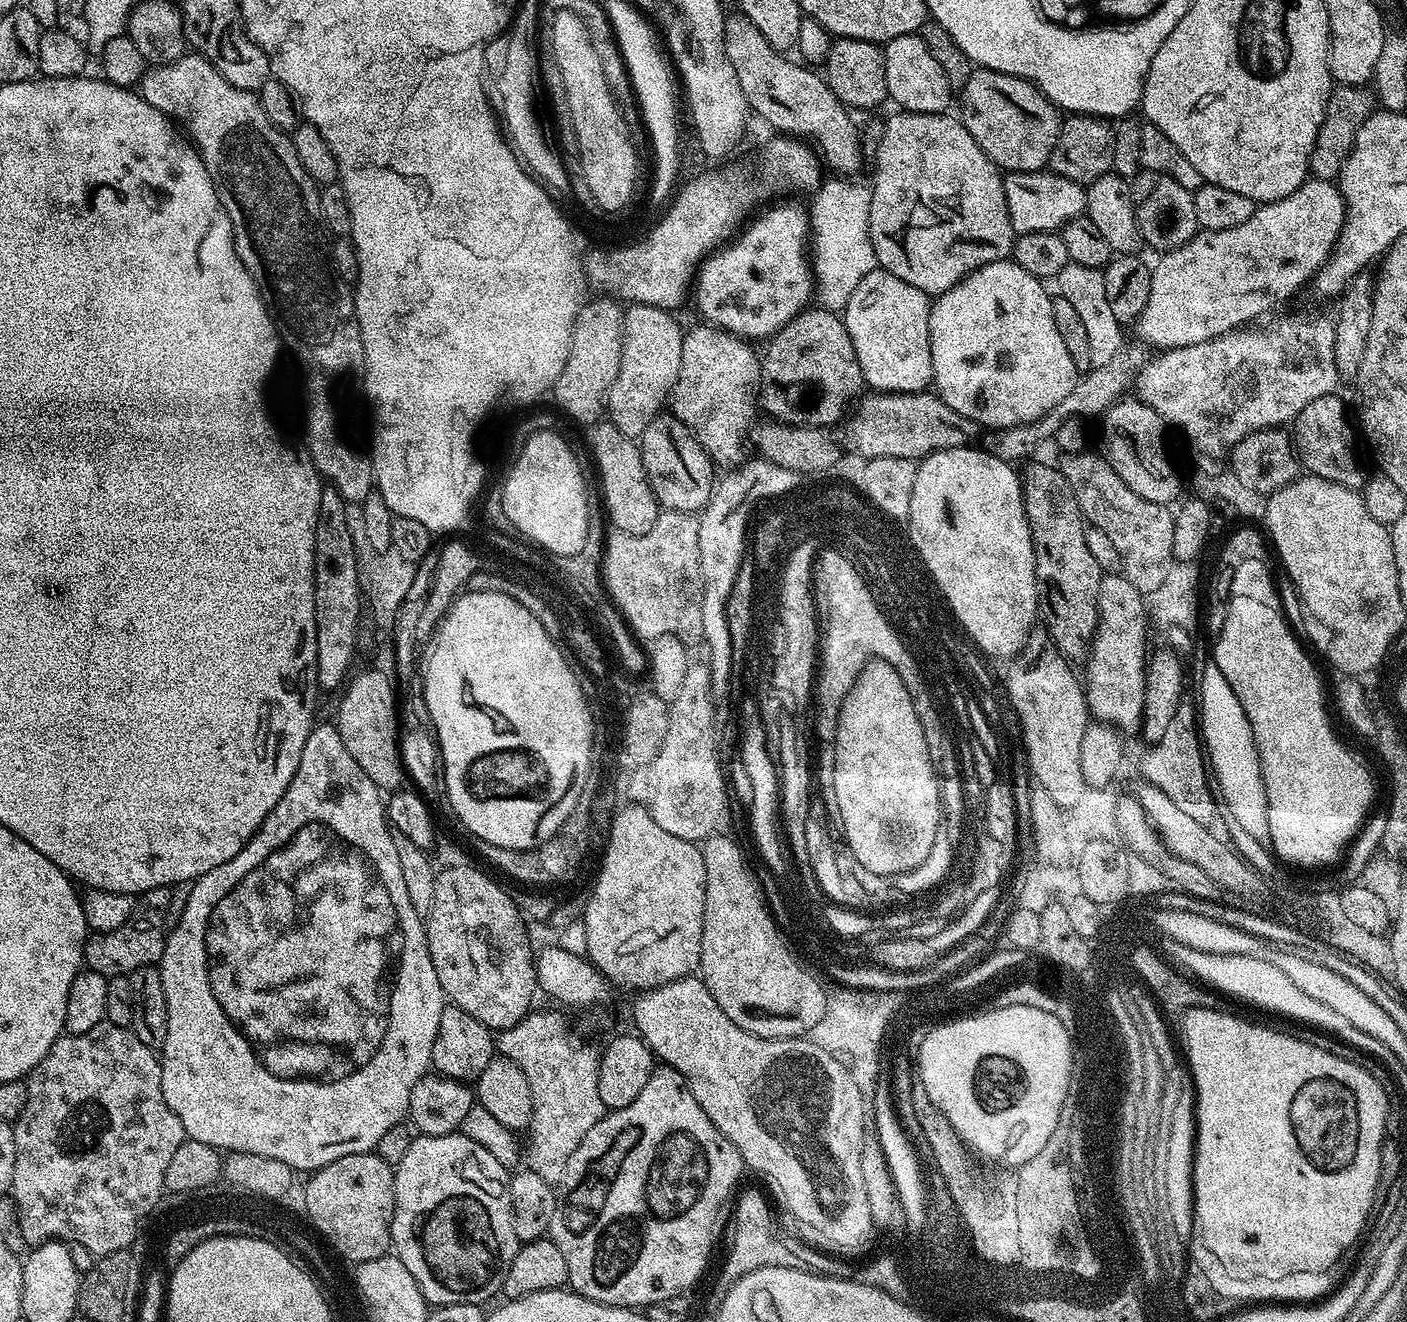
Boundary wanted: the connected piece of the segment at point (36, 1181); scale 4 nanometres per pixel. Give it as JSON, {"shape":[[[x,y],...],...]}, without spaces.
{"shape":[[[107,1022],[94,1026],[94,1030],[90,1030],[86,1034],[74,1034],[69,1036],[61,1034],[57,1040],[52,1043],[50,1050],[42,1058],[42,1062],[38,1062],[38,1066],[33,1068],[26,1077],[28,1086],[28,1097],[26,1098],[26,1110],[22,1110],[20,1117],[14,1121],[14,1146],[16,1147],[16,1161],[14,1162],[14,1178],[12,1179],[12,1187],[10,1194],[16,1200],[16,1205],[20,1211],[20,1222],[22,1226],[22,1236],[28,1246],[37,1244],[47,1244],[49,1240],[58,1240],[61,1242],[72,1242],[76,1239],[82,1247],[88,1252],[93,1252],[93,1257],[99,1258],[110,1254],[111,1252],[123,1252],[133,1247],[136,1236],[140,1236],[142,1229],[136,1225],[137,1220],[144,1216],[144,1212],[152,1207],[153,1201],[156,1200],[158,1194],[164,1194],[164,1179],[166,1178],[166,1170],[170,1167],[170,1161],[174,1158],[174,1153],[178,1151],[178,1146],[182,1146],[182,1142],[186,1139],[184,1135],[184,1127],[182,1122],[178,1122],[178,1118],[174,1114],[174,1110],[170,1110],[170,1106],[166,1106],[166,1098],[162,1098],[162,1070],[160,1069],[160,1056],[153,1049],[147,1048],[142,1042],[138,1042],[138,1038],[133,1034],[131,1028],[123,1028],[122,1026],[114,1026]]]}

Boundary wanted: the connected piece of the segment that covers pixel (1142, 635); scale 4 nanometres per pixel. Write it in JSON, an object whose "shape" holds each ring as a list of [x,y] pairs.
{"shape":[[[1122,574],[1101,575],[1096,635],[1090,645],[1092,669],[1088,672],[1088,680],[1086,676],[1083,681],[1084,697],[1088,699],[1088,711],[1093,721],[1111,725],[1124,734],[1126,732],[1139,733],[1140,719],[1144,713],[1144,670],[1150,656],[1148,620],[1150,624],[1145,597],[1134,586],[1134,582],[1130,582]]]}

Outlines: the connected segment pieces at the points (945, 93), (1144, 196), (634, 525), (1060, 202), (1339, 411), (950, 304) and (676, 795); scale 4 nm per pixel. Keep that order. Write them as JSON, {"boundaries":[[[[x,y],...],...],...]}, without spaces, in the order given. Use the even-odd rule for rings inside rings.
{"boundaries":[[[[919,34],[899,36],[883,45],[884,65],[886,66],[886,86],[891,103],[901,104],[906,112],[925,112],[941,114],[949,111],[948,103],[954,96],[954,89],[948,84],[942,66],[934,62],[934,54],[926,50],[926,42]]],[[[1139,171],[1130,180],[1132,185],[1132,205],[1134,218],[1140,231],[1140,239],[1145,245],[1156,251],[1156,254],[1173,252],[1190,242],[1201,231],[1198,218],[1194,215],[1194,198],[1186,186],[1178,186],[1174,178],[1166,178],[1166,174]]],[[[611,422],[597,423],[591,432],[592,452],[596,455],[596,468],[600,471],[600,484],[604,487],[602,504],[611,527],[617,532],[625,532],[628,536],[637,536],[650,530],[658,515],[658,505],[640,457],[637,441],[622,434],[622,430],[618,430]]],[[[1048,170],[1010,172],[1004,176],[1004,205],[1013,233],[1055,232],[1076,216],[1085,215],[1088,194],[1081,181],[1062,178]]],[[[1340,394],[1314,398],[1310,406],[1306,406],[1296,415],[1295,428],[1294,447],[1298,459],[1311,475],[1334,482],[1343,488],[1363,489],[1366,471],[1364,472],[1364,460],[1360,457],[1361,441],[1353,421],[1352,424],[1348,421],[1348,408]]],[[[1012,259],[995,260],[978,270],[974,270],[970,275],[962,277],[960,281],[950,290],[946,290],[941,296],[932,300],[930,310],[930,354],[932,355],[932,384],[941,400],[950,406],[958,414],[962,414],[967,420],[972,420],[978,426],[985,424],[985,429],[995,430],[998,428],[1014,428],[1019,424],[1029,424],[1046,410],[1054,410],[1070,390],[1074,390],[1078,379],[1078,373],[1074,366],[1074,361],[1066,351],[1066,345],[1058,334],[1058,326],[1054,326],[1054,314],[1052,313],[1052,296],[1047,292],[1045,285],[1034,274],[1026,274],[1022,266],[1018,266]]],[[[693,663],[688,667],[678,698],[668,704],[669,725],[661,749],[651,762],[652,784],[650,780],[646,792],[646,804],[654,822],[674,834],[674,838],[693,842],[703,842],[713,835],[724,812],[724,772],[716,757],[712,687],[712,673],[707,663]]]]}

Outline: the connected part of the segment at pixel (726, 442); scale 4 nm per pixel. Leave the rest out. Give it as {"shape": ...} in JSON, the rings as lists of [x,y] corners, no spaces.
{"shape":[[[701,325],[684,332],[682,366],[678,370],[678,378],[672,387],[670,412],[692,431],[693,438],[700,443],[702,450],[706,450],[706,454],[717,469],[732,470],[745,463],[744,444],[746,448],[746,437],[757,419],[761,357],[752,349],[755,347],[741,337],[717,328],[715,325]]]}

